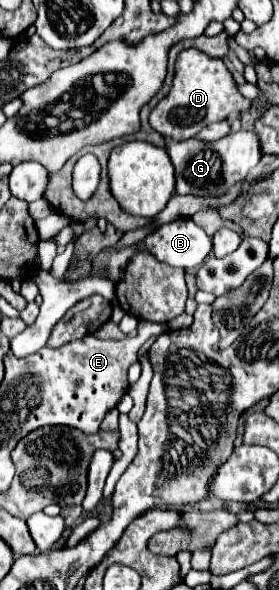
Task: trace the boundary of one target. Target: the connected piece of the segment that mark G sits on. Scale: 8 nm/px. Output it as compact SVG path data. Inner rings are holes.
M253 131L229 133L219 141L203 143L201 139L175 141L167 139L165 149L175 167L175 191L177 195L197 195L197 197L219 197L227 193L233 185L241 183L249 171L261 161L259 139Z

